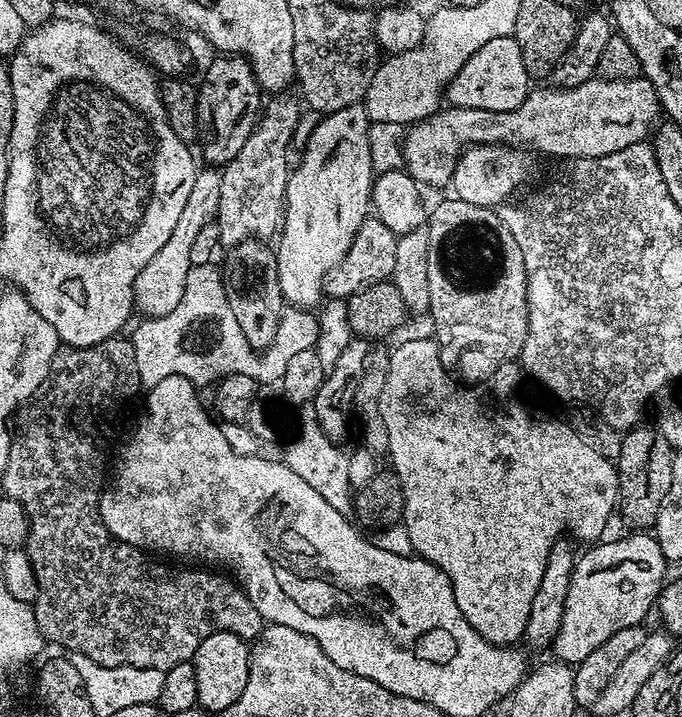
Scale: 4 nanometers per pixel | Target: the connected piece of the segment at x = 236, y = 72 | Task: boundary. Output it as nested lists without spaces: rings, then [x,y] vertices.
[[[220,54],[208,64],[208,69],[204,72],[204,81],[201,82],[200,88],[195,89],[196,98],[196,122],[195,131],[200,131],[200,148],[204,151],[203,163],[208,166],[223,166],[246,146],[246,138],[250,138],[253,128],[256,126],[258,113],[262,108],[262,89],[260,83],[256,80],[254,70],[249,66],[247,59],[235,54]]]

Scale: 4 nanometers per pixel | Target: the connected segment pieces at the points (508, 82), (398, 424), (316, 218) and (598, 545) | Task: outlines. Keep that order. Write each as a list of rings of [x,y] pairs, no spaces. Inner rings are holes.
[[[515,35],[490,38],[490,42],[482,46],[482,50],[470,54],[468,61],[453,78],[450,92],[453,92],[456,97],[450,100],[450,104],[454,108],[509,112],[518,110],[518,106],[522,106],[529,91],[530,77],[522,62],[522,50],[518,46]]]
[[[435,339],[428,340],[404,340],[395,349],[391,349],[389,358],[389,374],[386,377],[385,390],[382,392],[379,414],[384,419],[384,432],[388,436],[386,454],[392,459],[391,471],[398,474],[402,482],[402,494],[404,495],[404,518],[402,528],[408,531],[408,540],[412,543],[411,551],[422,560],[429,560],[434,566],[438,566],[450,578],[454,598],[458,602],[458,610],[492,644],[512,646],[523,637],[526,630],[526,618],[530,618],[530,602],[534,602],[534,594],[538,594],[538,582],[542,582],[542,574],[546,570],[546,558],[550,558],[550,550],[556,541],[567,535],[573,541],[588,540],[596,542],[605,535],[608,528],[608,519],[612,512],[618,508],[618,489],[616,487],[616,465],[613,461],[602,458],[594,446],[586,446],[578,434],[568,427],[567,423],[555,424],[552,420],[539,420],[531,416],[523,408],[524,400],[518,393],[512,392],[520,384],[521,373],[505,371],[491,377],[492,385],[488,392],[492,395],[492,408],[488,400],[476,388],[467,388],[455,380],[453,373],[444,367],[444,361],[440,356],[440,346]]]
[[[363,103],[352,104],[337,112],[329,112],[316,124],[316,129],[304,144],[300,161],[295,161],[288,174],[288,185],[284,195],[284,218],[278,232],[280,245],[275,245],[276,269],[280,289],[289,305],[312,310],[321,303],[325,295],[324,277],[350,250],[350,242],[356,237],[362,222],[370,215],[374,169],[371,164],[370,146],[367,142],[370,119]]]
[[[632,535],[636,536],[593,543],[589,552],[579,553],[570,578],[570,594],[566,594],[562,626],[554,641],[555,659],[578,665],[610,634],[618,634],[626,626],[643,625],[644,615],[653,611],[665,579],[666,561],[655,535]]]

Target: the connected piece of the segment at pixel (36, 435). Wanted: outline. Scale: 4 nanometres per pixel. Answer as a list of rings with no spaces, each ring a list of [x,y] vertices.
[[[117,334],[100,344],[85,348],[64,346],[56,353],[52,360],[52,371],[49,372],[44,385],[36,391],[35,396],[27,404],[22,405],[15,413],[14,427],[11,429],[10,458],[7,459],[6,468],[2,473],[2,479],[4,479],[2,492],[14,502],[21,504],[28,515],[28,543],[26,547],[30,554],[30,562],[34,562],[34,574],[38,574],[38,598],[34,605],[34,611],[38,630],[44,635],[45,641],[49,645],[57,644],[60,648],[68,648],[69,653],[86,654],[86,658],[94,658],[94,662],[98,662],[102,666],[117,668],[125,664],[135,668],[167,670],[175,664],[191,661],[200,643],[206,638],[210,638],[210,634],[229,632],[238,638],[251,642],[260,635],[260,631],[266,627],[266,622],[262,618],[262,614],[258,614],[258,606],[254,606],[254,602],[250,602],[248,593],[235,579],[229,578],[227,575],[224,575],[225,577],[219,576],[216,572],[199,572],[196,568],[167,568],[164,564],[155,564],[154,561],[144,557],[147,555],[141,549],[114,539],[110,530],[106,530],[100,517],[100,493],[106,484],[106,476],[104,480],[104,455],[108,452],[108,439],[111,438],[112,431],[116,428],[116,419],[119,418],[124,403],[136,391],[140,392],[142,388],[134,346],[131,339],[124,337],[123,340],[122,337],[123,335]]]

